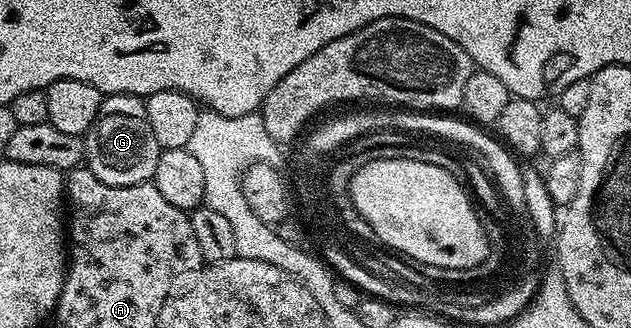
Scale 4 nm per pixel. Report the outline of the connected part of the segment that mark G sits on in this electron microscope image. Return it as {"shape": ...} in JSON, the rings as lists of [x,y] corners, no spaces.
{"shape":[[[107,95],[102,101],[102,111],[86,131],[84,143],[85,167],[90,168],[92,174],[100,178],[100,182],[104,182],[109,188],[136,186],[153,181],[156,162],[162,149],[156,142],[156,134],[152,134],[143,97]]]}

